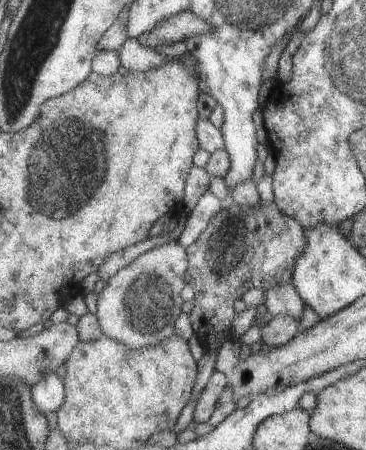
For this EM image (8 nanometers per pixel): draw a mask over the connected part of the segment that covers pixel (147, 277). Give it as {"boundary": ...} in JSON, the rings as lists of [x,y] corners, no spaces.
{"boundary":[[[168,242],[160,247],[156,246],[118,270],[109,278],[109,284],[106,287],[97,289],[97,315],[105,336],[139,350],[139,348],[155,346],[176,333],[176,325],[183,312],[181,306],[185,302],[181,298],[181,290],[187,284],[186,272],[189,268],[187,250],[188,248],[181,246],[179,242]]]}

